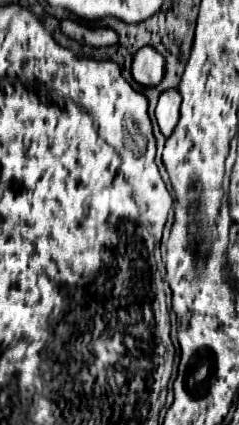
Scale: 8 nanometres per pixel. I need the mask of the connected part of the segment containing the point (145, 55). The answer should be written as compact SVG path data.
M143 47L133 55L131 73L137 83L145 87L155 87L163 79L165 59L153 47Z

